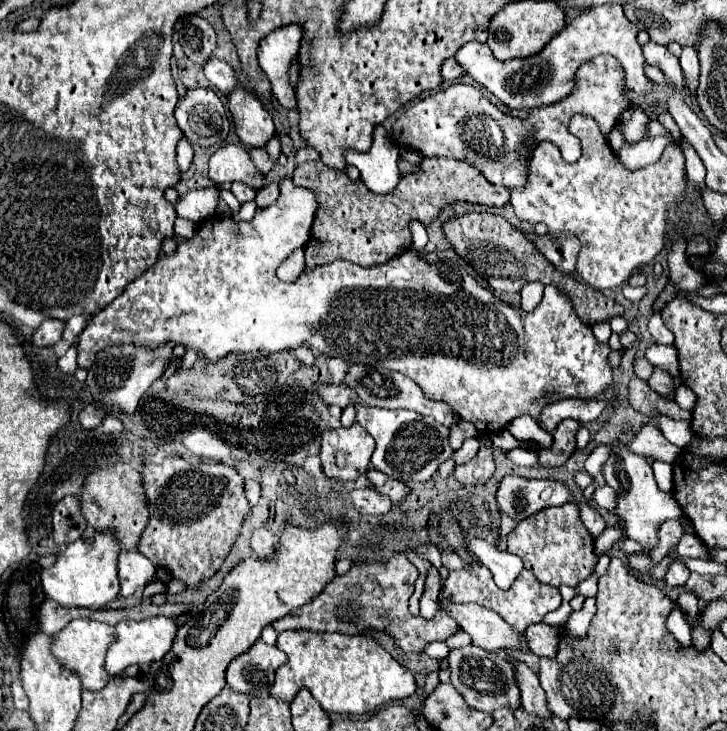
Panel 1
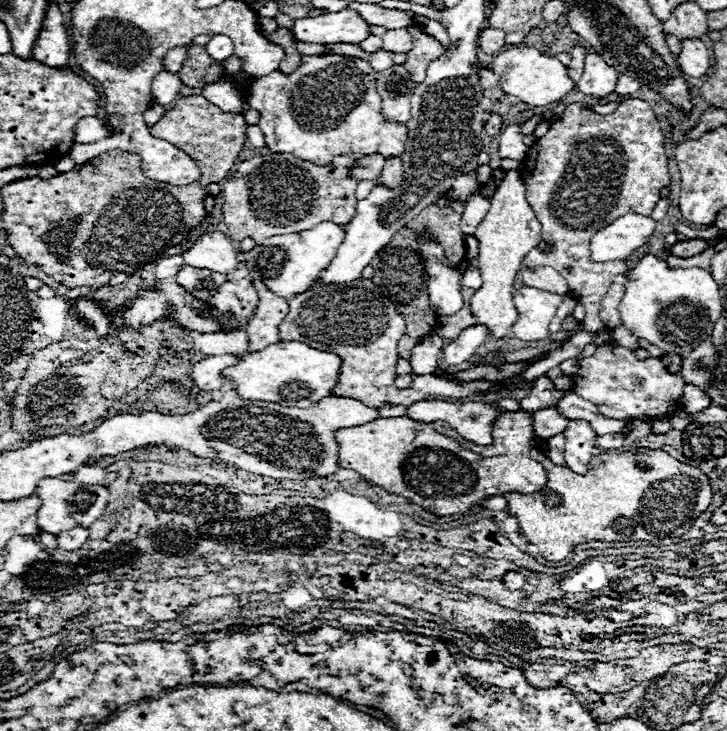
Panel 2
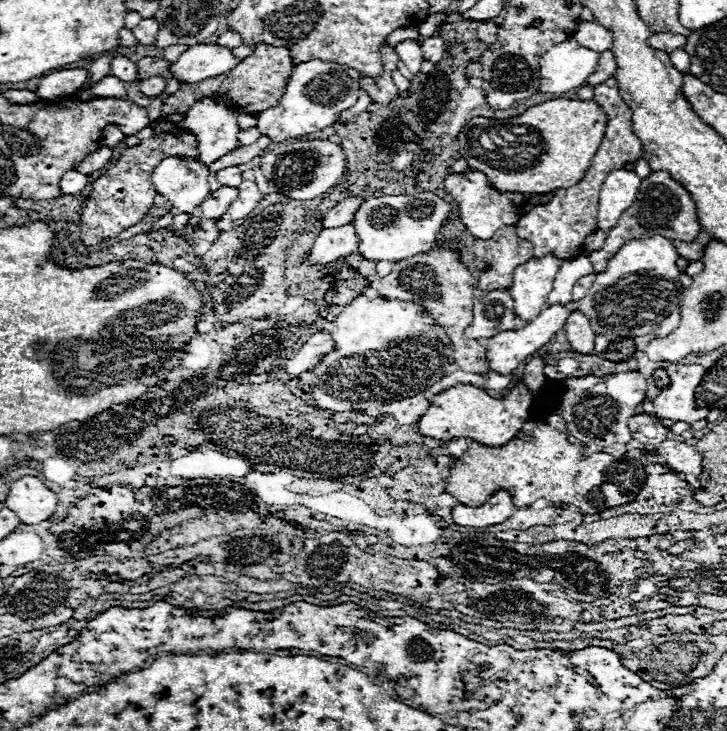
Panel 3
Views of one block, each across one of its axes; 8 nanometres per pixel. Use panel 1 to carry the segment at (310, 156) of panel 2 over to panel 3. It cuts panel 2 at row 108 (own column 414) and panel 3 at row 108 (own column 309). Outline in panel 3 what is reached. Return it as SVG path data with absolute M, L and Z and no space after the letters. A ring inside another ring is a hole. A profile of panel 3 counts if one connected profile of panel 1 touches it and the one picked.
M310 60L302 62L294 68L292 76L286 84L286 94L278 102L278 106L262 112L258 116L258 128L272 142L284 142L290 138L304 138L306 134L320 132L332 126L338 114L356 104L360 90L360 72L348 68L344 64L326 62L326 60ZM204 98L196 102L182 122L176 126L192 132L198 140L198 158L204 164L216 162L220 156L238 148L238 110L226 102L216 102L214 98Z

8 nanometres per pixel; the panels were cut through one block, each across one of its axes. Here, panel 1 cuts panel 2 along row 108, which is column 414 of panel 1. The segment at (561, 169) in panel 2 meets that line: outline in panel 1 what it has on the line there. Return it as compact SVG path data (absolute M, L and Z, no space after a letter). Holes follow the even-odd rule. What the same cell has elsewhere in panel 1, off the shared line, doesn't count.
M396 552L388 560L364 560L354 564L346 574L336 576L326 588L302 608L272 622L274 630L310 630L310 632L342 632L342 634L364 634L370 630L386 632L394 638L396 646L404 652L422 652L426 644L434 640L446 640L460 630L460 624L438 610L434 618L412 616L408 612L408 598L414 592L418 568L402 554Z

